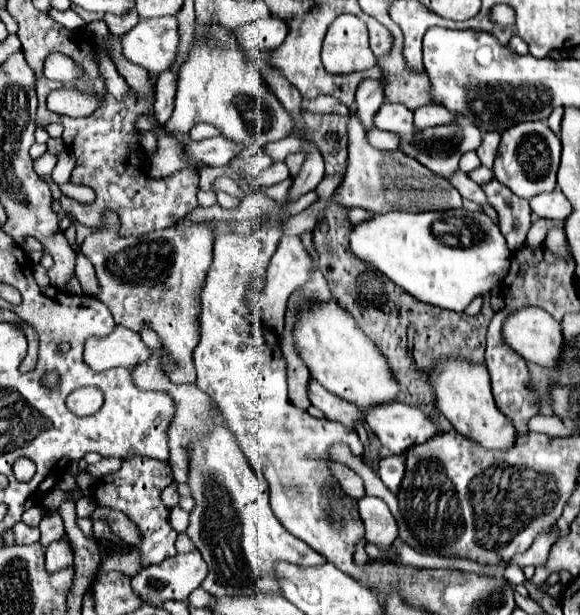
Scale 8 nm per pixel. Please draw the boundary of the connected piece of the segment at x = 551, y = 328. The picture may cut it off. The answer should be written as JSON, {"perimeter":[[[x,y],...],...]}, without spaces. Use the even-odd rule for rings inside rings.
{"perimeter":[[[526,306],[510,314],[504,322],[504,338],[522,358],[544,368],[554,368],[554,362],[558,362],[558,354],[562,354],[562,326],[542,308]]]}

